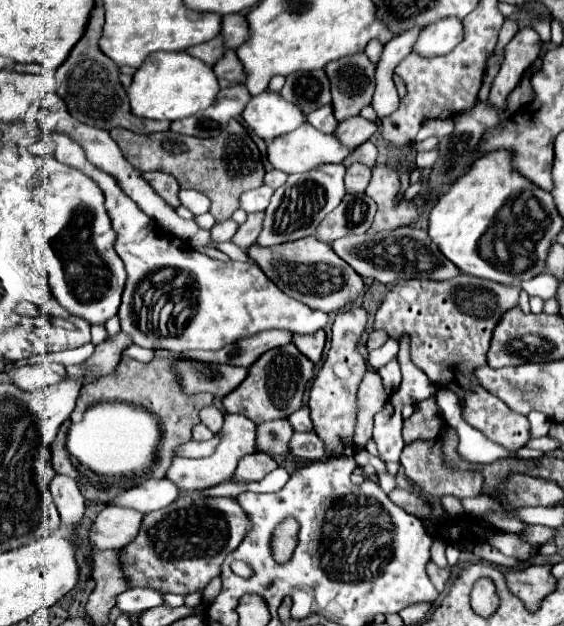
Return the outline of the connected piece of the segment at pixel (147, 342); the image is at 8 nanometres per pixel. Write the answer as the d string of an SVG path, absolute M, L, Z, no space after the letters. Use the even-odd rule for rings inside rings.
M51 133L49 135L55 147L55 157L61 163L67 163L75 169L81 169L85 175L91 177L103 187L105 193L105 205L107 215L111 219L113 231L117 233L115 249L117 255L125 263L127 271L127 287L123 291L121 307L119 307L119 319L121 319L121 331L131 337L131 341L139 347L149 349L167 349L173 353L181 353L185 349L205 349L205 351L217 351L223 349L227 343L235 343L237 339L251 337L265 329L287 329L291 333L313 333L317 329L323 329L327 323L327 313L319 309L311 309L301 301L291 299L285 295L267 275L255 265L255 263L243 263L243 261L219 261L211 259L195 249L189 249L181 239L157 233L157 225L153 219L149 219L135 201L131 201L117 185L117 181L99 171L95 165L91 165L83 153L83 149L71 141L67 135ZM159 267L175 267L177 271L187 271L189 275L195 275L195 297L183 297L179 315L173 313L171 327L161 329L159 323L149 323L149 309L139 309L135 305L133 293L139 285L139 279L151 275L151 271L157 271Z

